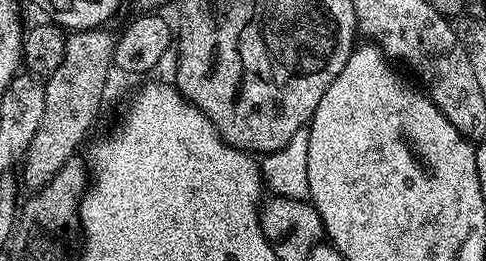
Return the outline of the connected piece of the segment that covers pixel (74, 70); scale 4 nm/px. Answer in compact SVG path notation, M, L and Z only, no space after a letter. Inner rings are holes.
M109 28L101 29L80 29L71 32L66 38L64 47L64 59L60 59L60 67L52 71L50 77L45 78L44 84L44 115L40 119L40 127L36 130L36 135L32 135L32 143L28 143L26 156L20 162L22 177L20 181L23 186L27 185L27 190L37 191L50 182L60 171L60 167L69 162L77 153L78 144L86 137L86 132L94 125L94 120L98 117L98 108L102 105L102 96L106 93L106 80L112 74L114 63L114 43L115 34L109 33Z

